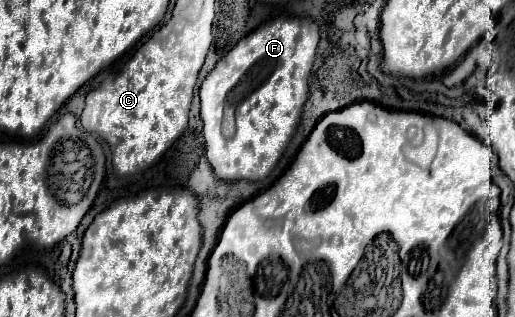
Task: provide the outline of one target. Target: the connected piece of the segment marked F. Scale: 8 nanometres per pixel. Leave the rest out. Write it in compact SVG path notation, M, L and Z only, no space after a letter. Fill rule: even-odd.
M274 19L264 25L260 25L256 31L248 33L244 39L240 39L218 63L216 67L206 75L202 89L200 89L200 101L202 101L202 121L204 121L204 141L206 141L206 157L216 173L218 179L224 181L262 181L270 175L276 161L282 157L288 141L292 139L302 107L308 99L308 75L316 57L320 33L312 19ZM226 109L234 109L234 121L236 131L234 135L224 133L224 113Z

